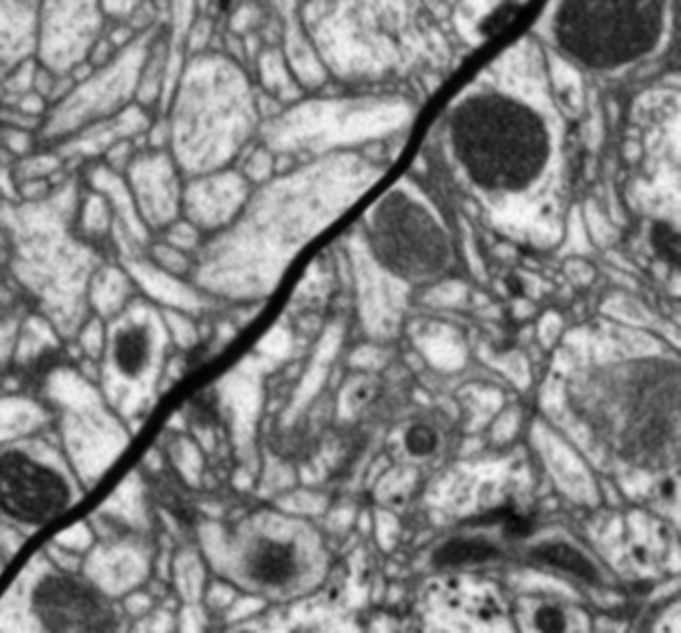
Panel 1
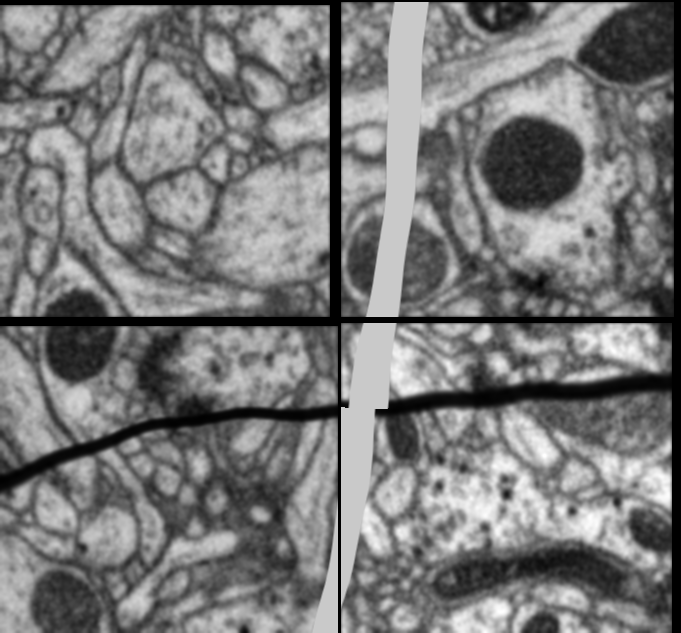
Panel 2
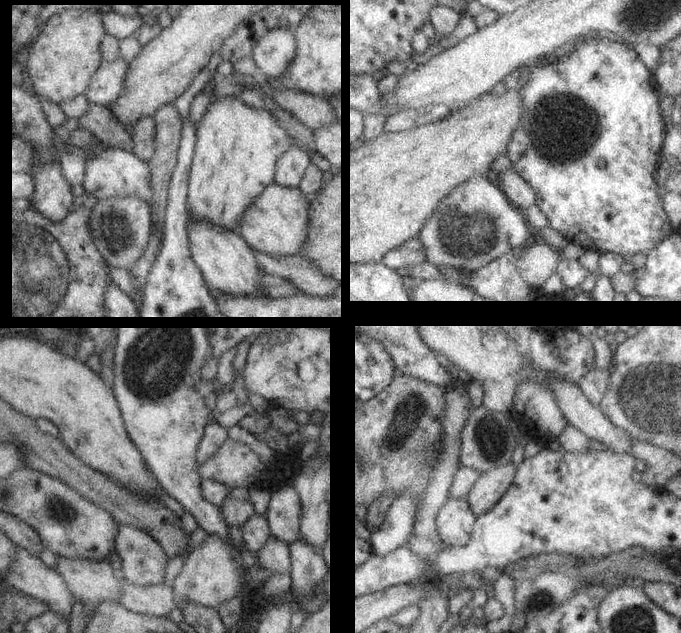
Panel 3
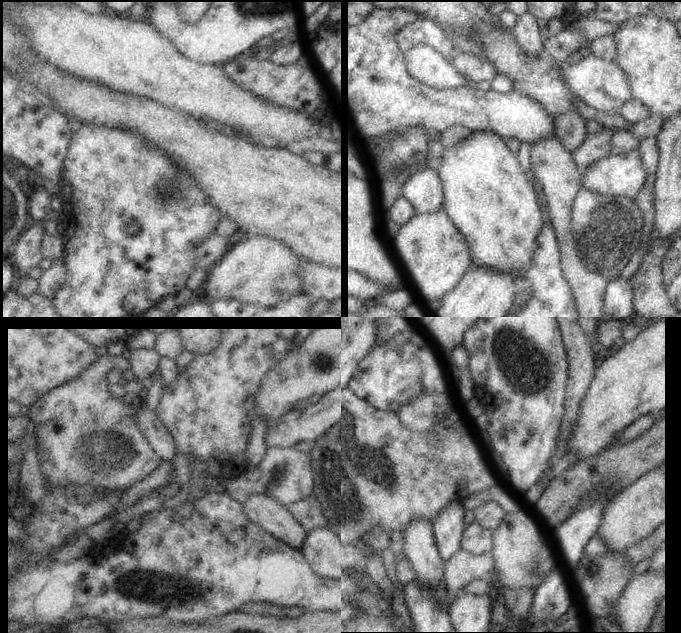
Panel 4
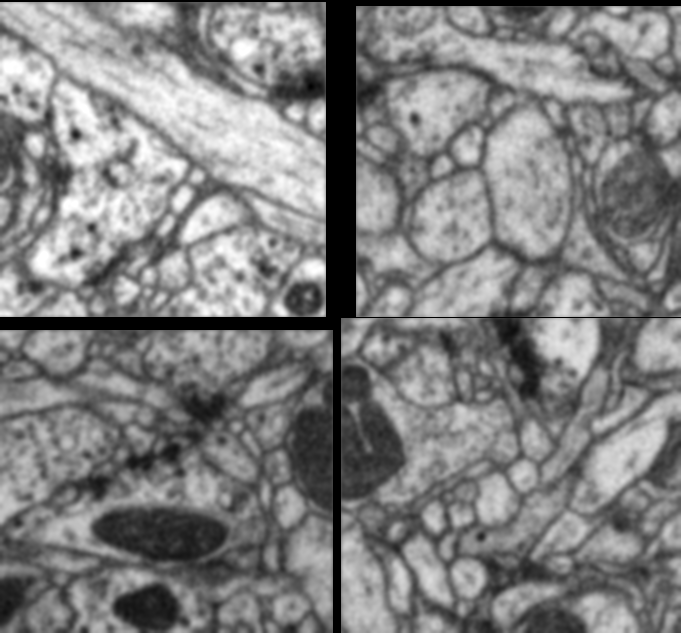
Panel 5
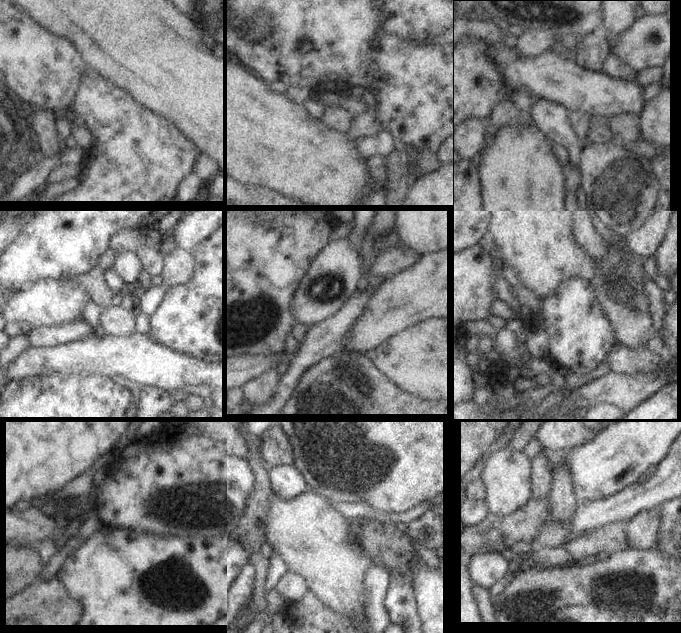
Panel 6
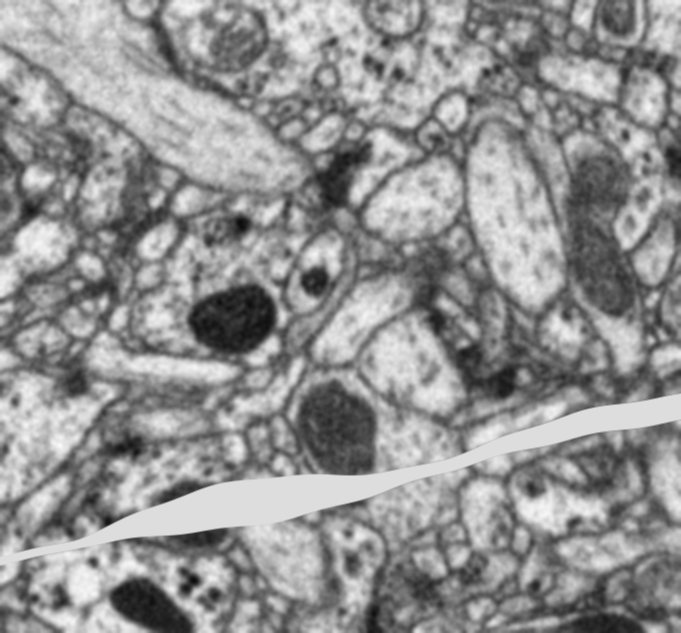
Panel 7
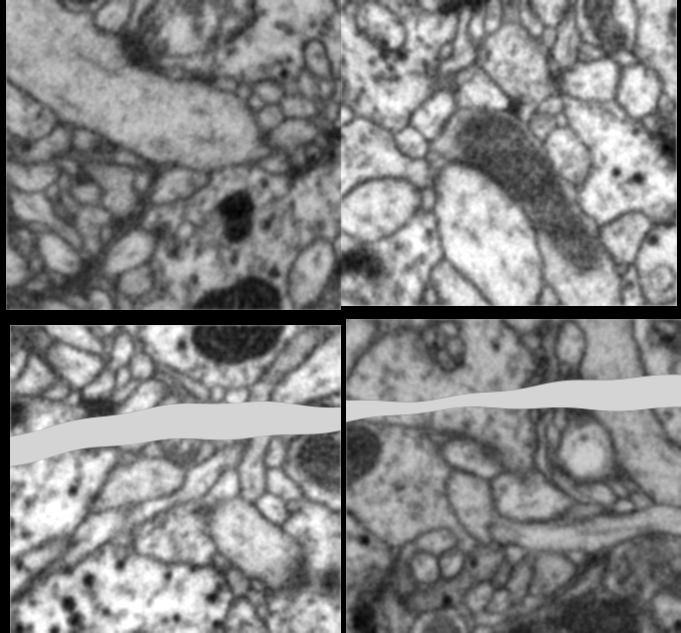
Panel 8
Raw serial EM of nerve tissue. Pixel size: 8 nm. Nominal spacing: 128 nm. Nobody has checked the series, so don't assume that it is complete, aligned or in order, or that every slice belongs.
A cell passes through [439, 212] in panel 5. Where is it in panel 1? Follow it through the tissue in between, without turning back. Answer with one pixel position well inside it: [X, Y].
[213, 202]

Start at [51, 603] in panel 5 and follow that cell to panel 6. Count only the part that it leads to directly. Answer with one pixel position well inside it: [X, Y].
[49, 604]

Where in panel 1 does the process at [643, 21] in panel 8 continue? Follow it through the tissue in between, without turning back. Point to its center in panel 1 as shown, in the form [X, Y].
[70, 22]

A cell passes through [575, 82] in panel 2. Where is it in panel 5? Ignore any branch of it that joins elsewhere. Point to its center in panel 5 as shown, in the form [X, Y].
[96, 220]

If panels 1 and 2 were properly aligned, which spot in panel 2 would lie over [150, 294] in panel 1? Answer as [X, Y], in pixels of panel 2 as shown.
[91, 281]

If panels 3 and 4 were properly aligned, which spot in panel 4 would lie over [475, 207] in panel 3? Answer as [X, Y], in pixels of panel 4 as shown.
[273, 257]

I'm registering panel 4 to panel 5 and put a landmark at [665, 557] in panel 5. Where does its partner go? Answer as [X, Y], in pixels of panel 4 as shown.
[630, 602]

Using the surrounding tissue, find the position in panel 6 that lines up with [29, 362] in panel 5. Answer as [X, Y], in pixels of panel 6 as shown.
[37, 332]

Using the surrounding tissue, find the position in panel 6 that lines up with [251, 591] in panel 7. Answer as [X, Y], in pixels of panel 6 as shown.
[252, 565]

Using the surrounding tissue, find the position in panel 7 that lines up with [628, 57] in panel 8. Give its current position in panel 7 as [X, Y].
[647, 58]

